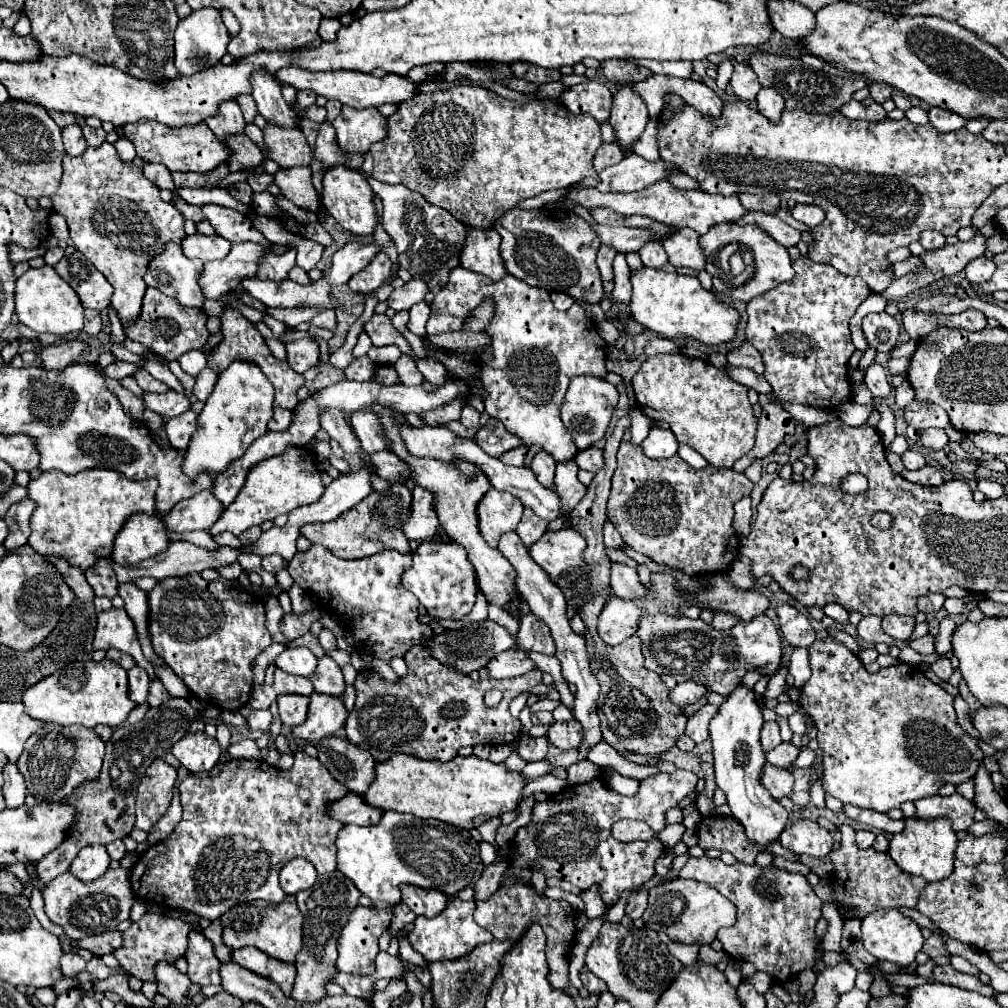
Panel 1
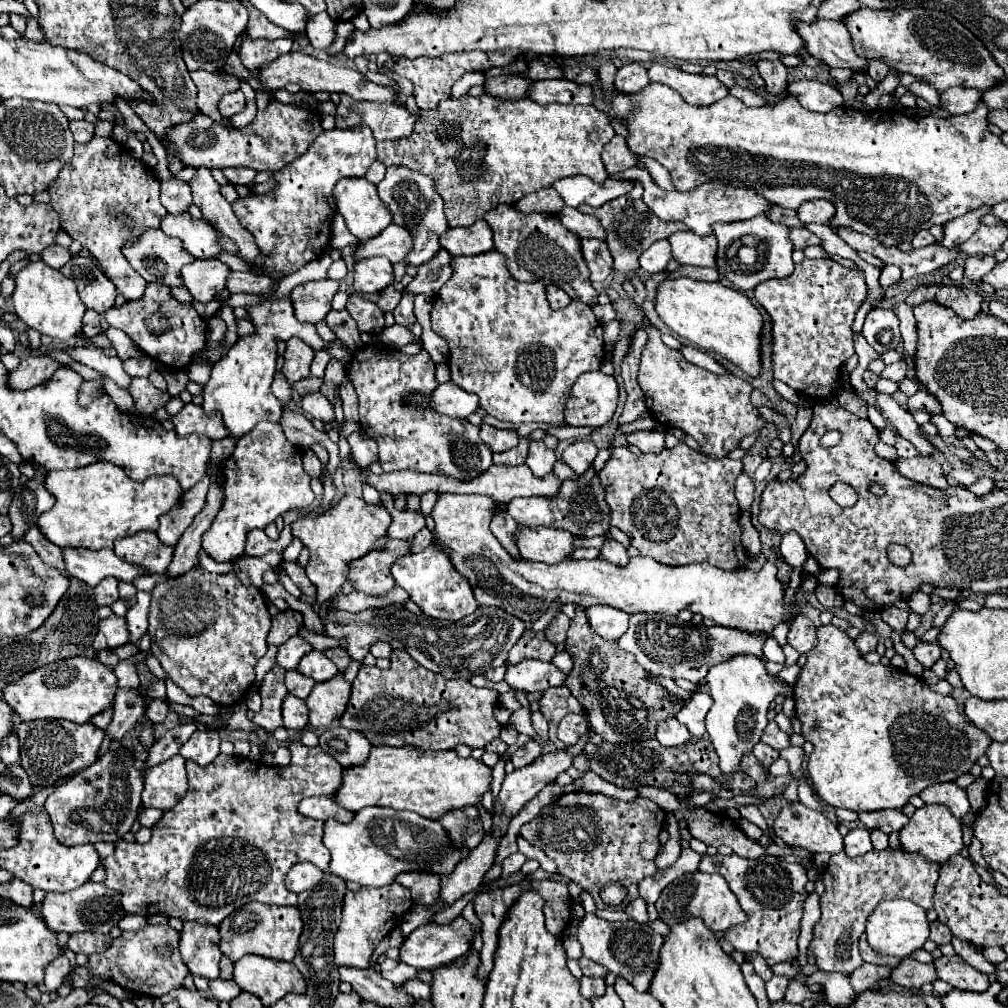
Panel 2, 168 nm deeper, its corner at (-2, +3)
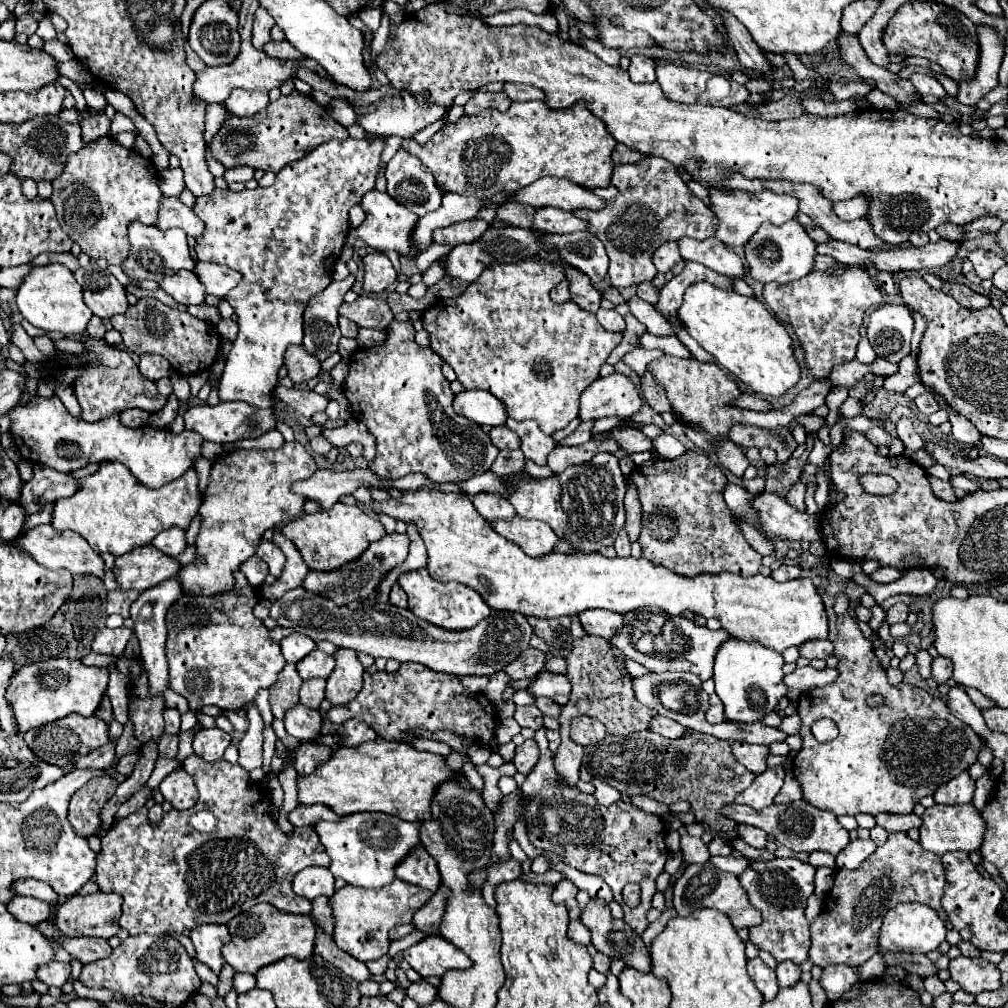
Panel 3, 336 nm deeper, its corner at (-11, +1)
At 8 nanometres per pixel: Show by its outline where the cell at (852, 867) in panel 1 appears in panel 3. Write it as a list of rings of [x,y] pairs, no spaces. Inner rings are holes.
[[[891,832],[887,842],[879,846],[869,858],[861,862],[855,870],[837,870],[835,886],[829,892],[829,900],[833,906],[825,906],[825,912],[821,912],[811,922],[811,950],[809,960],[821,968],[829,964],[849,964],[849,966],[861,966],[865,964],[875,952],[877,952],[877,936],[881,928],[883,914],[887,914],[889,908],[897,906],[899,902],[919,902],[927,904],[935,910],[941,908],[941,896],[945,886],[945,874],[939,854],[931,854],[919,846],[919,842],[911,840],[907,832]]]

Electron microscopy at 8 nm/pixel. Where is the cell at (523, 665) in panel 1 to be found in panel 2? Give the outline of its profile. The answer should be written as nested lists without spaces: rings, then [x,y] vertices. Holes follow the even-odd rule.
[[[522,660],[518,664],[506,664],[506,678],[512,688],[524,690],[524,692],[536,692],[536,690],[548,690],[552,686],[564,684],[564,674],[552,664],[552,662],[540,662],[540,660]]]

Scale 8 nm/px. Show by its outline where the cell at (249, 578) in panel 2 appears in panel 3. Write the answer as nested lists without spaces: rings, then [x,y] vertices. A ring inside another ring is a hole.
[[[251,556],[249,560],[245,560],[245,562],[239,566],[239,570],[245,574],[247,582],[249,582],[253,588],[263,586],[265,576],[269,574],[267,564],[265,564],[265,562],[263,562],[259,556]]]

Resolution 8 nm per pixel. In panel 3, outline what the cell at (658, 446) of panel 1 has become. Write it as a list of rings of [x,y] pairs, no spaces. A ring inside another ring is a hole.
[[[613,428],[613,430],[609,430],[609,432],[593,434],[591,438],[593,438],[595,442],[603,442],[603,440],[613,438],[625,454],[651,450],[651,440],[649,440],[641,430],[637,430],[637,428]]]

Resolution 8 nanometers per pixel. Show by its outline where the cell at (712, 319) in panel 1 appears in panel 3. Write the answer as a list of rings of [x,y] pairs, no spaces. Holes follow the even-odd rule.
[[[697,282],[687,288],[679,318],[687,326],[687,332],[717,360],[717,364],[747,384],[755,394],[783,396],[799,382],[801,368],[795,360],[793,340],[787,328],[755,298],[741,296],[733,290],[719,290],[707,282]]]

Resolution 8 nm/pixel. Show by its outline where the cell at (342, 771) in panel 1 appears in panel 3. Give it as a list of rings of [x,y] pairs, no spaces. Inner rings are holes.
[[[355,718],[347,720],[341,726],[339,734],[341,734],[341,744],[343,746],[355,746],[355,744],[363,744],[367,740],[375,740],[377,738],[377,734],[375,734],[375,730],[371,726],[367,726],[361,720],[355,720]]]

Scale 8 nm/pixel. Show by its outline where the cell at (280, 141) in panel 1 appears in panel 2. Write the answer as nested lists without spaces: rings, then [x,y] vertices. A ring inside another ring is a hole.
[[[270,100],[268,108],[266,110],[258,110],[256,112],[256,120],[246,126],[244,130],[240,128],[224,128],[220,126],[218,122],[214,122],[210,116],[198,112],[194,116],[192,122],[182,122],[182,124],[176,124],[172,128],[168,128],[166,136],[164,136],[164,146],[166,146],[166,152],[176,156],[184,166],[206,166],[206,168],[230,168],[230,166],[246,166],[246,168],[254,168],[258,172],[262,170],[272,170],[272,172],[278,172],[282,170],[284,166],[288,166],[290,162],[294,162],[296,158],[300,158],[308,146],[314,142],[316,136],[322,134],[322,126],[320,126],[320,114],[318,112],[310,112],[310,110],[304,110],[304,108],[296,108],[296,106],[288,106],[288,104],[282,104],[278,100]]]

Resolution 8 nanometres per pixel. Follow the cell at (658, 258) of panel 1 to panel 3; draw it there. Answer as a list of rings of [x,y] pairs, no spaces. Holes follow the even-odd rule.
[[[667,242],[667,244],[659,246],[653,254],[653,264],[657,266],[659,272],[669,272],[669,268],[679,260],[681,260],[681,256],[679,256],[677,242]]]

